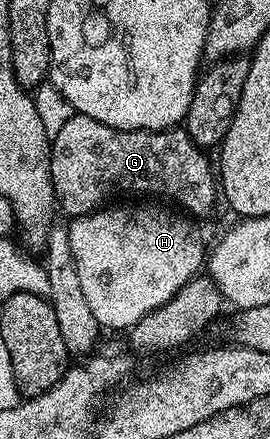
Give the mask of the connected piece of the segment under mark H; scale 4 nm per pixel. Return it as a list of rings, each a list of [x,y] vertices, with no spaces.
[[[106,205],[89,215],[76,216],[68,224],[68,230],[71,256],[79,273],[80,288],[83,289],[88,308],[95,315],[95,321],[101,329],[114,327],[124,332],[136,325],[144,315],[175,297],[181,286],[202,270],[207,259],[207,246],[193,224],[196,222],[176,210],[168,211],[165,207],[113,206]]]

